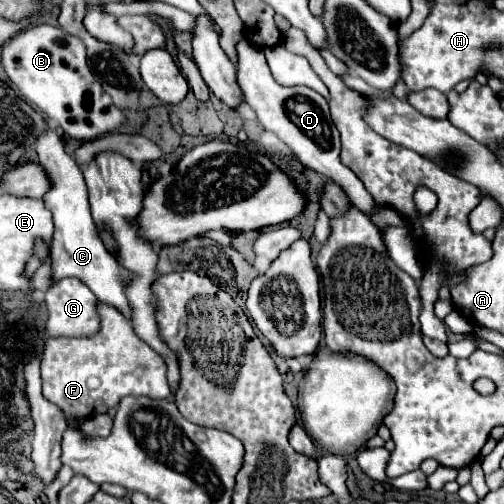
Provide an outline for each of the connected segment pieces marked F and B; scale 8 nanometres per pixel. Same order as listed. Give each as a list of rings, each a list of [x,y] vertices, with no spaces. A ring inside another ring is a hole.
[[[98,301],[100,329],[90,337],[56,337],[46,341],[42,357],[42,395],[58,405],[68,427],[78,429],[80,419],[106,413],[126,395],[148,395],[164,399],[170,395],[164,359],[136,337],[132,325],[116,307]]]
[[[34,25],[10,39],[2,47],[2,67],[20,93],[54,119],[72,139],[92,141],[120,129],[128,121],[124,111],[112,103],[100,81],[92,75],[84,43],[60,27]]]

